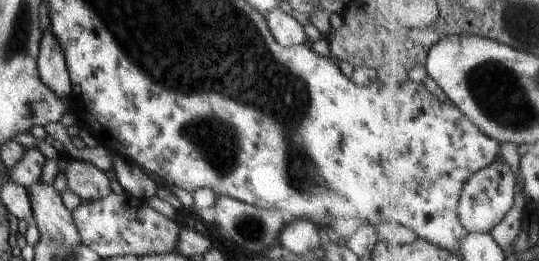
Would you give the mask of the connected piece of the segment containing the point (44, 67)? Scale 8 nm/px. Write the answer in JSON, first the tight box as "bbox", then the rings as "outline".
{"bbox":[37,27,72,97],"outline":[[[48,27],[40,40],[39,55],[37,59],[40,80],[52,90],[56,96],[69,97],[72,92],[68,67],[64,52],[54,38],[52,30]]]}

